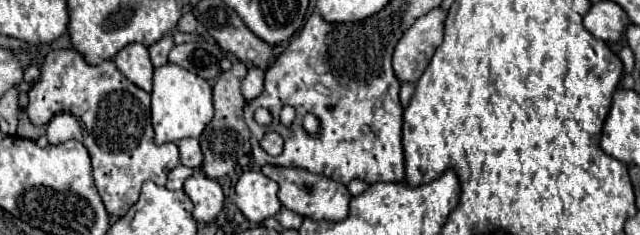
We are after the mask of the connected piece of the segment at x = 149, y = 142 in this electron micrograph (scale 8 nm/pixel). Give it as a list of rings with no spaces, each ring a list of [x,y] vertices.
[[[76,49],[50,51],[40,65],[42,79],[28,93],[28,117],[35,125],[47,124],[56,113],[78,117],[88,131],[88,149],[92,173],[104,207],[110,215],[122,217],[138,201],[140,187],[146,179],[166,185],[168,169],[180,165],[176,143],[158,147],[150,119],[150,93],[130,83],[112,59],[90,65]]]

